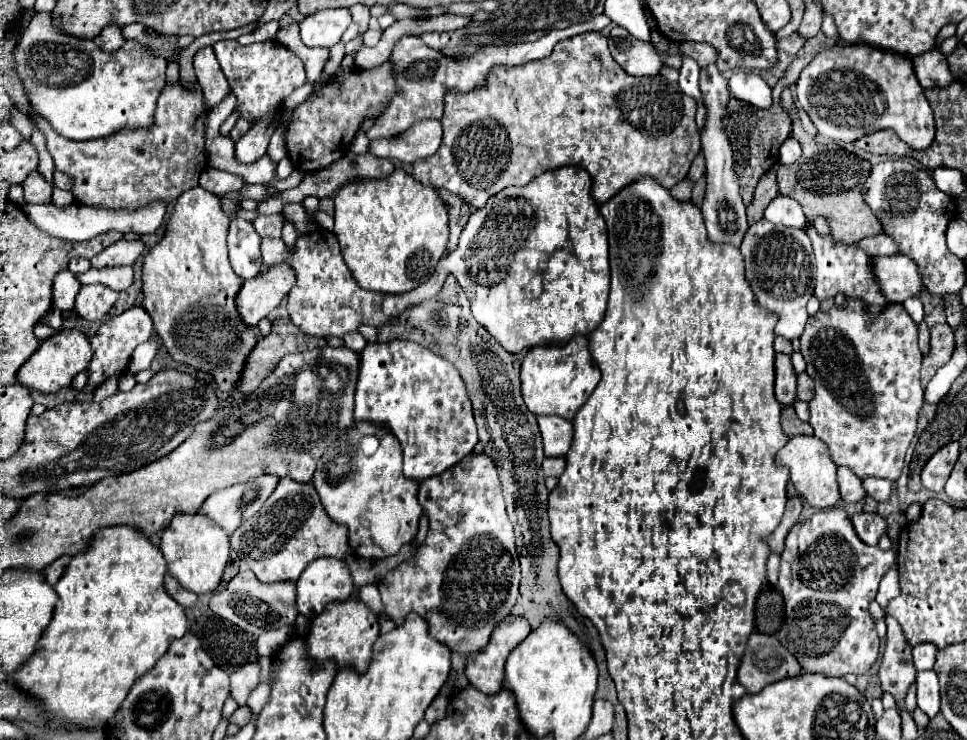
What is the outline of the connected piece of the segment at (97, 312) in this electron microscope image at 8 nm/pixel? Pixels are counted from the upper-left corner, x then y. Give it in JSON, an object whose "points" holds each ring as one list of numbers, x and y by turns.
{"points":[[91,284,83,286,77,300,75,300,75,312,83,316,85,320,101,320,111,312,119,298,119,292,103,286,103,284]]}

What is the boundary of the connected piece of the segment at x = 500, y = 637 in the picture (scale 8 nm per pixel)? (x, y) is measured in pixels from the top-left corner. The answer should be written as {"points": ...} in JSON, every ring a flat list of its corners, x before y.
{"points":[[507,616,505,622,493,630,487,648,481,650,481,654,471,654,467,658,465,674,469,684,485,694,497,694,503,688,507,656,523,642,525,636,529,636,529,632,531,628,525,618]]}

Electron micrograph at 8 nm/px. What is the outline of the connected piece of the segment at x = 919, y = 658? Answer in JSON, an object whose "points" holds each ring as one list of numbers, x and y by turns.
{"points":[[917,644,913,648,913,664,915,668,921,672,921,670,931,670,933,664,935,664,935,654,937,654,937,646,933,644]]}

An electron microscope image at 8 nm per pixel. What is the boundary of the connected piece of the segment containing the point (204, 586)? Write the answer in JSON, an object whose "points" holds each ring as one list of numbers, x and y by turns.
{"points":[[199,512,191,516,179,514,177,518,173,518,171,524,163,530,159,548,167,562,167,572,177,578,177,582,185,590,201,596,215,592,221,584,225,566,229,562,229,536,209,518,203,518]]}

